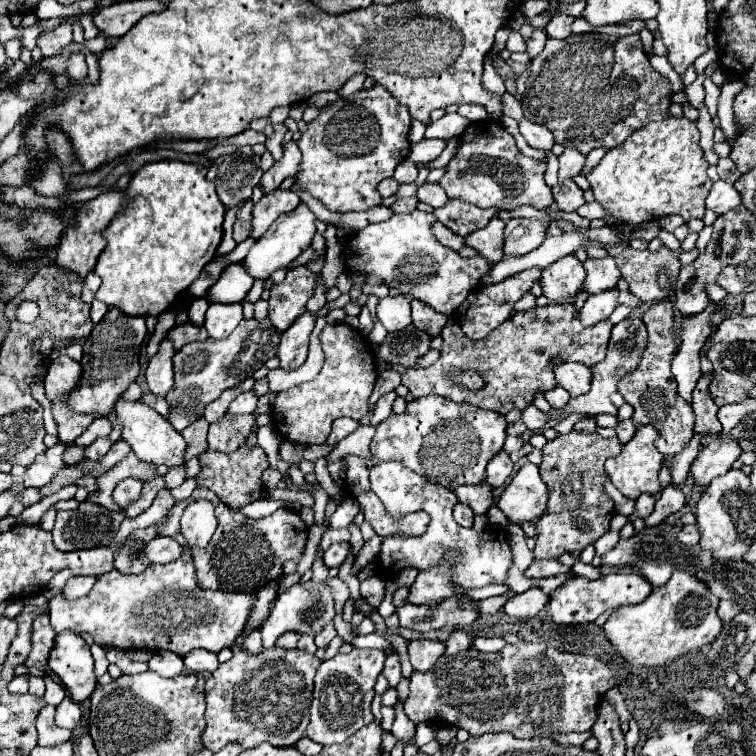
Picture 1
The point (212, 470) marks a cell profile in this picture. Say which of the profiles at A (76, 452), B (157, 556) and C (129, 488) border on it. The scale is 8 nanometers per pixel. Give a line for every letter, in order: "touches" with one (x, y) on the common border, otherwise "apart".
A: apart
B: apart
C: apart

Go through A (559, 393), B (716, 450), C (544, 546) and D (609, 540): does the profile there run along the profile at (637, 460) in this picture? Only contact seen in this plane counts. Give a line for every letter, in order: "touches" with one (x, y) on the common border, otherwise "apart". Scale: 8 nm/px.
A: apart
B: apart
C: touches (607, 458)
D: apart

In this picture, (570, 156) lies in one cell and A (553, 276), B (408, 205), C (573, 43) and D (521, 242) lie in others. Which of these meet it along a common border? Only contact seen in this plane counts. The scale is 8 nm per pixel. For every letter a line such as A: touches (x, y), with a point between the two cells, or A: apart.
A: apart
B: apart
C: touches (576, 149)
D: apart

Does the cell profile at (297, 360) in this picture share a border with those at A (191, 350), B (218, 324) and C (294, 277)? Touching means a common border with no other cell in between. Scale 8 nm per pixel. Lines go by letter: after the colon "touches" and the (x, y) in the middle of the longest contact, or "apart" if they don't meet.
A: touches (277, 344)
B: apart
C: touches (293, 322)

